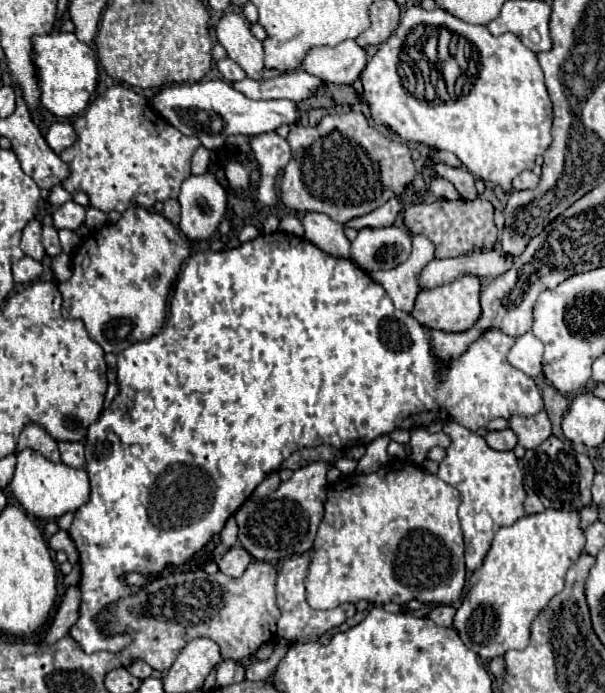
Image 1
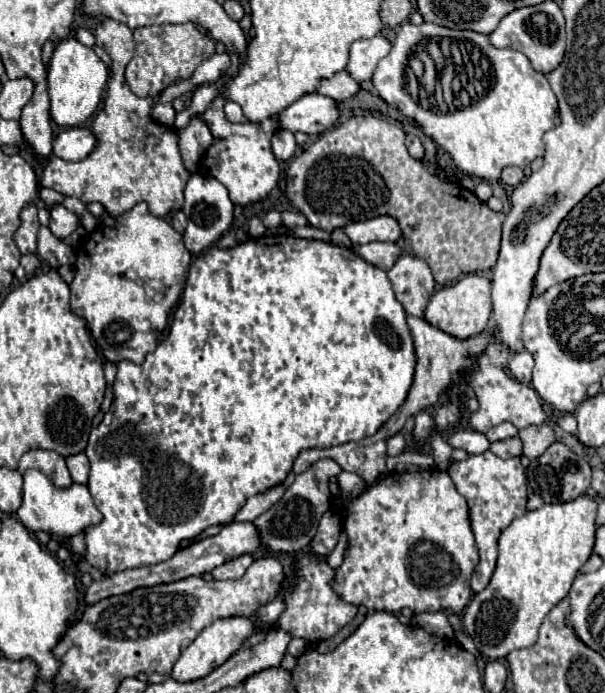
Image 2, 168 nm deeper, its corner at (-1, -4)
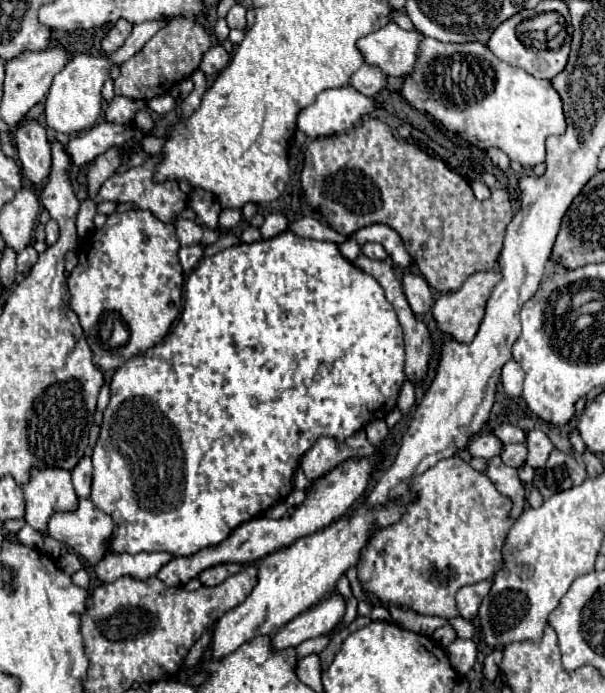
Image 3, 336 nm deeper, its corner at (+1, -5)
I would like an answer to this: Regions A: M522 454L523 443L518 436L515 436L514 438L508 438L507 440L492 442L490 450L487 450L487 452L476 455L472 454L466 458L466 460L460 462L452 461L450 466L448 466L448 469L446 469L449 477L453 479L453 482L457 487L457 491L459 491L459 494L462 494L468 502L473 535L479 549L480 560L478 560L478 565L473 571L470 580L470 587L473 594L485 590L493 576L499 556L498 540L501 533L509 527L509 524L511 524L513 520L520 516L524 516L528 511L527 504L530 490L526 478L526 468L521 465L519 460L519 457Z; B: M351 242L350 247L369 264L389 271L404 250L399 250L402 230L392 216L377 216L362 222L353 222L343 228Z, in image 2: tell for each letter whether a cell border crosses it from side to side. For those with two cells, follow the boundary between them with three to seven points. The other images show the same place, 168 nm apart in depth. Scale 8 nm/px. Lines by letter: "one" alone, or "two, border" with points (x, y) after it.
A: two, border (489, 450), (504, 458), (518, 457)
B: two, border (398, 243), (375, 240), (352, 247)

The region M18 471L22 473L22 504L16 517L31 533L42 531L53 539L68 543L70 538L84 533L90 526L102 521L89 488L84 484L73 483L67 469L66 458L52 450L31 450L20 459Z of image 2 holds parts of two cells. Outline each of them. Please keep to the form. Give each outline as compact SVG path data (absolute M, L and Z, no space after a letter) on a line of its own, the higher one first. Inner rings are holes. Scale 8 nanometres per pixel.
M37 449L23 454L18 471L23 474L26 469L40 469L54 485L57 485L57 488L65 489L73 483L67 469L66 458L52 450Z
M26 469L23 473L22 504L16 517L31 533L47 532L62 543L68 543L70 538L102 521L101 512L97 510L87 485L72 483L65 489L57 488L40 469Z

